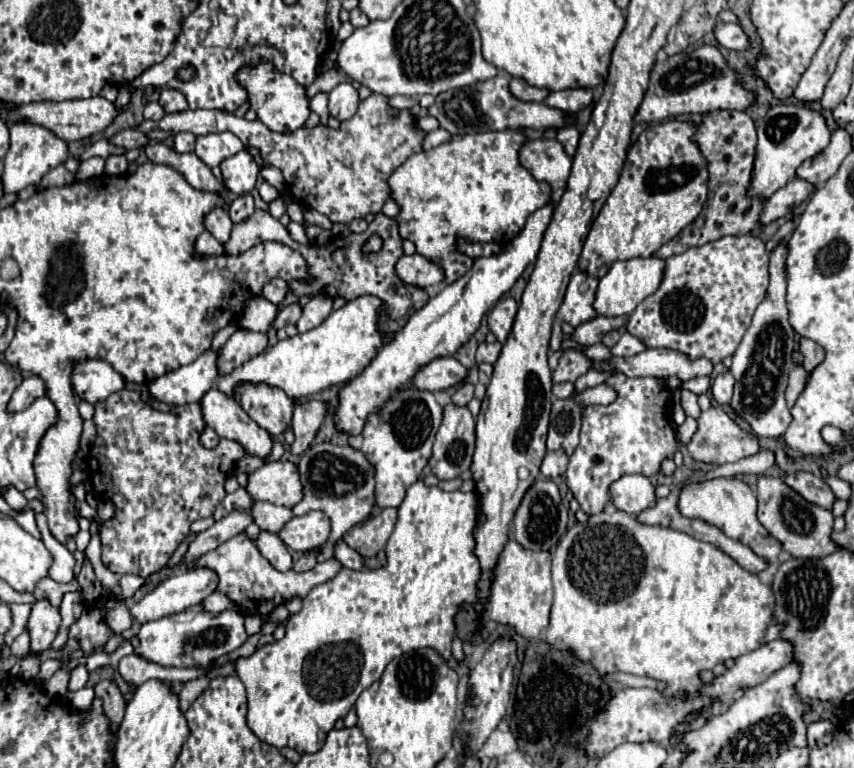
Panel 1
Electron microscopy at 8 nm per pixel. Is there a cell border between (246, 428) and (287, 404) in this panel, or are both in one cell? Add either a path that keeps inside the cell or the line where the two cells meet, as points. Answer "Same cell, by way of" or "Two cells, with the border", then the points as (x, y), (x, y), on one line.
Two cells, with the border (234, 396), (240, 407), (244, 409), (245, 414), (248, 414), (252, 421), (255, 421), (273, 436)

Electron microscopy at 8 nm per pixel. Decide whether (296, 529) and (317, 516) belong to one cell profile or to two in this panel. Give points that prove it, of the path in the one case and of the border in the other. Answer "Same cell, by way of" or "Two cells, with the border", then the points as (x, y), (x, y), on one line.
Same cell, by way of (303, 532)

